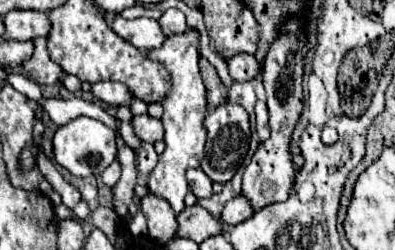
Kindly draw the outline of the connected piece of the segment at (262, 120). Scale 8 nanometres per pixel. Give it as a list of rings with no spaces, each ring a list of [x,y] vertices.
[[[257,89],[257,93],[259,93],[257,105],[255,105],[255,115],[257,115],[257,133],[259,133],[259,139],[265,141],[265,139],[269,139],[269,111],[267,111],[267,103],[265,103],[263,91]]]

